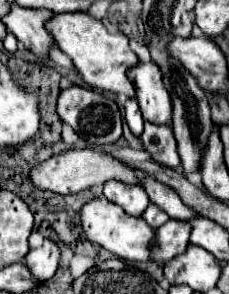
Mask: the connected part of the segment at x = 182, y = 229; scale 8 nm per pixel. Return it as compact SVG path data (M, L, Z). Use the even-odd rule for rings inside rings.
M170 219L166 225L156 229L158 247L154 247L154 261L170 261L172 257L186 251L190 241L190 223Z

